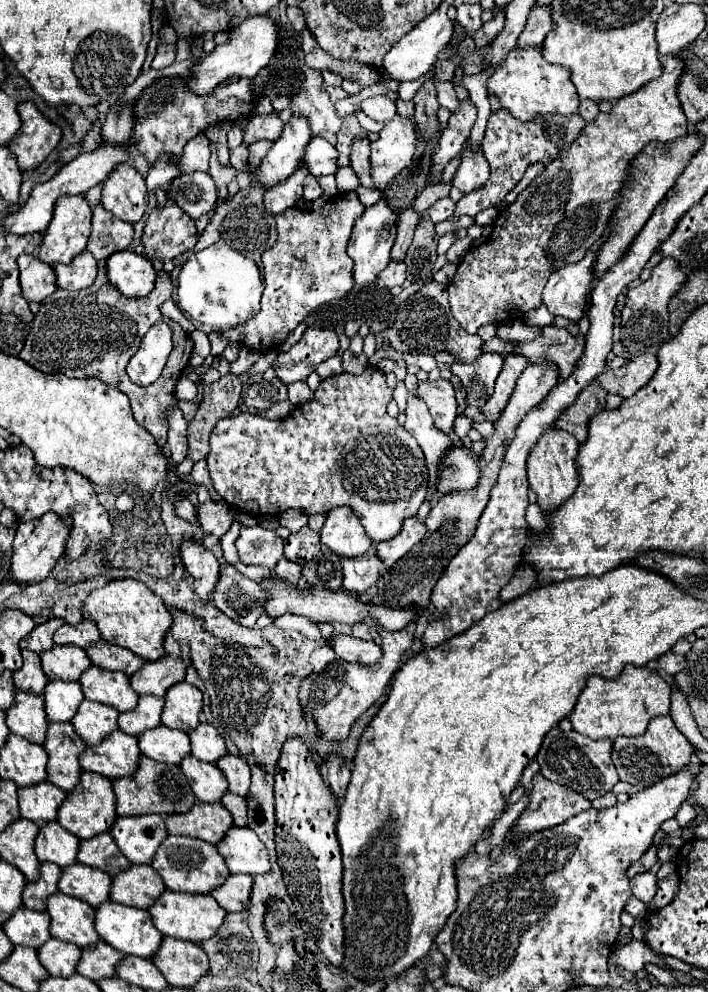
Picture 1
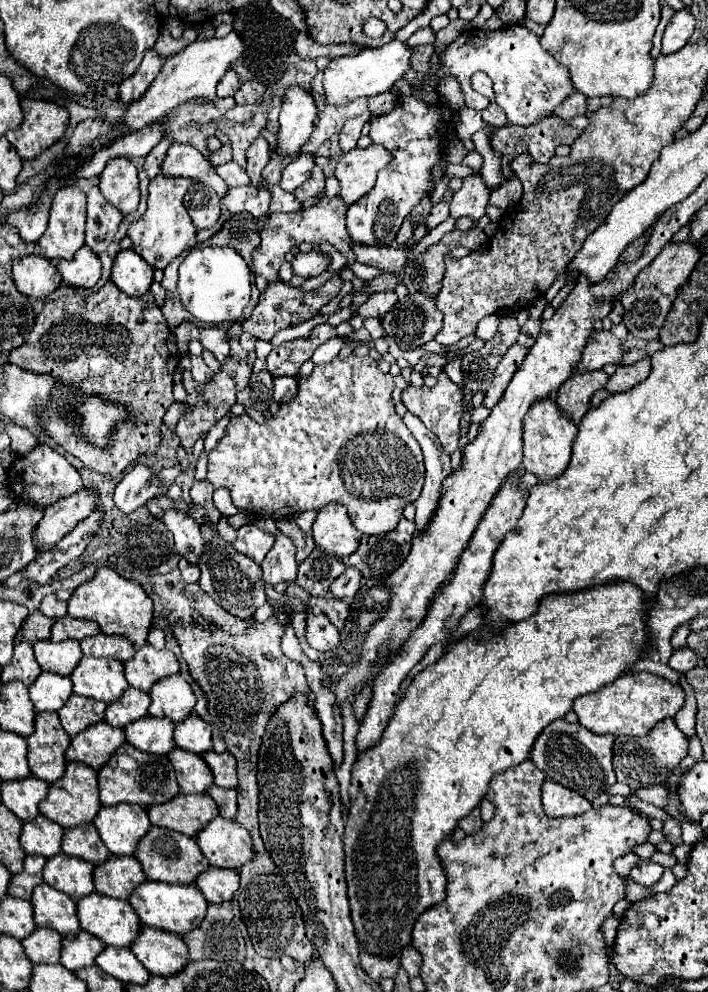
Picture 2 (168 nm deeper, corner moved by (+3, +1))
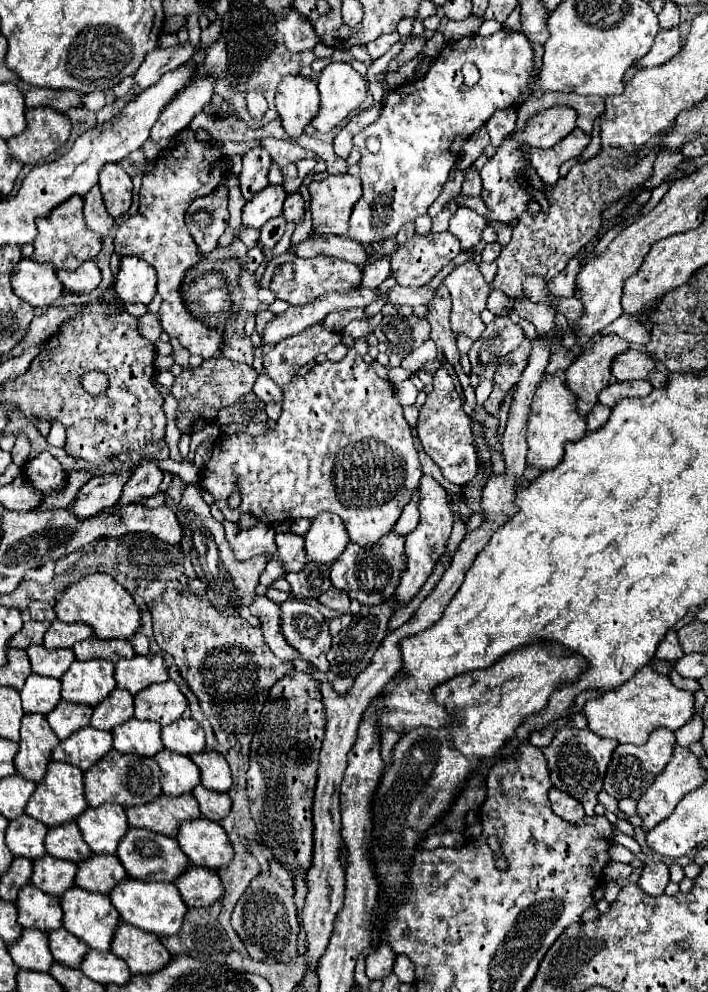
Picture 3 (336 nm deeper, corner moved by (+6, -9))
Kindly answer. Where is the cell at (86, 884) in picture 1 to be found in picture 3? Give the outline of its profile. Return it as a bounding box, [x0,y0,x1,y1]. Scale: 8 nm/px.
[31,854,77,898]

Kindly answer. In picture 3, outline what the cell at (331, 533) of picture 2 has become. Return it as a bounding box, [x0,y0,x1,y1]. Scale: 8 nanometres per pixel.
[305,514,349,564]

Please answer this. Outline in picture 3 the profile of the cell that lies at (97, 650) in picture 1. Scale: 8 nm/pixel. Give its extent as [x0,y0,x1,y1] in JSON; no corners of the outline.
[73,638,135,662]

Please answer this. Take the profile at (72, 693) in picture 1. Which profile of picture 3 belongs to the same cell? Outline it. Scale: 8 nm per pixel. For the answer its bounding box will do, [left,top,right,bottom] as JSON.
[21,674,61,714]

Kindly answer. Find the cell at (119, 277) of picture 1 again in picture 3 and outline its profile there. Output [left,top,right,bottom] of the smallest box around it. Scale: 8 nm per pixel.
[113,256,157,304]

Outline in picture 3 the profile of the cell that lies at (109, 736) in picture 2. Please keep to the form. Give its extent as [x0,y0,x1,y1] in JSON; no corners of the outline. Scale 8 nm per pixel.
[53,726,113,772]

